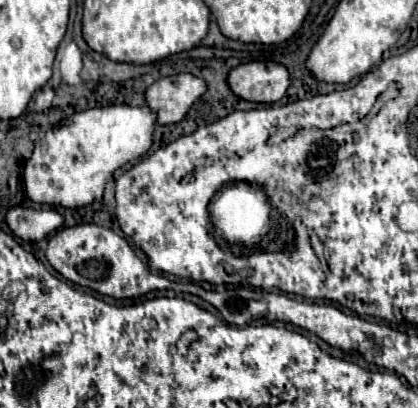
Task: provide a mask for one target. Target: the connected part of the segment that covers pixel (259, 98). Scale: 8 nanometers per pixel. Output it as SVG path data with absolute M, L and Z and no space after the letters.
M279 62L241 64L229 72L227 80L239 98L263 104L281 100L291 86L291 76Z

